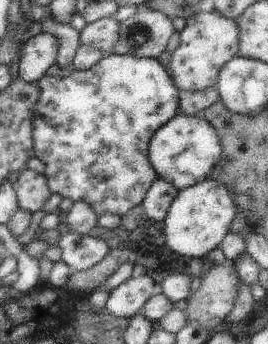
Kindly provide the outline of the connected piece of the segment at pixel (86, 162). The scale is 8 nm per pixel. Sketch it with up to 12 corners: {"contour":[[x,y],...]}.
{"contour":[[155,57],[43,75],[34,149],[52,193],[142,204],[179,114]]}

